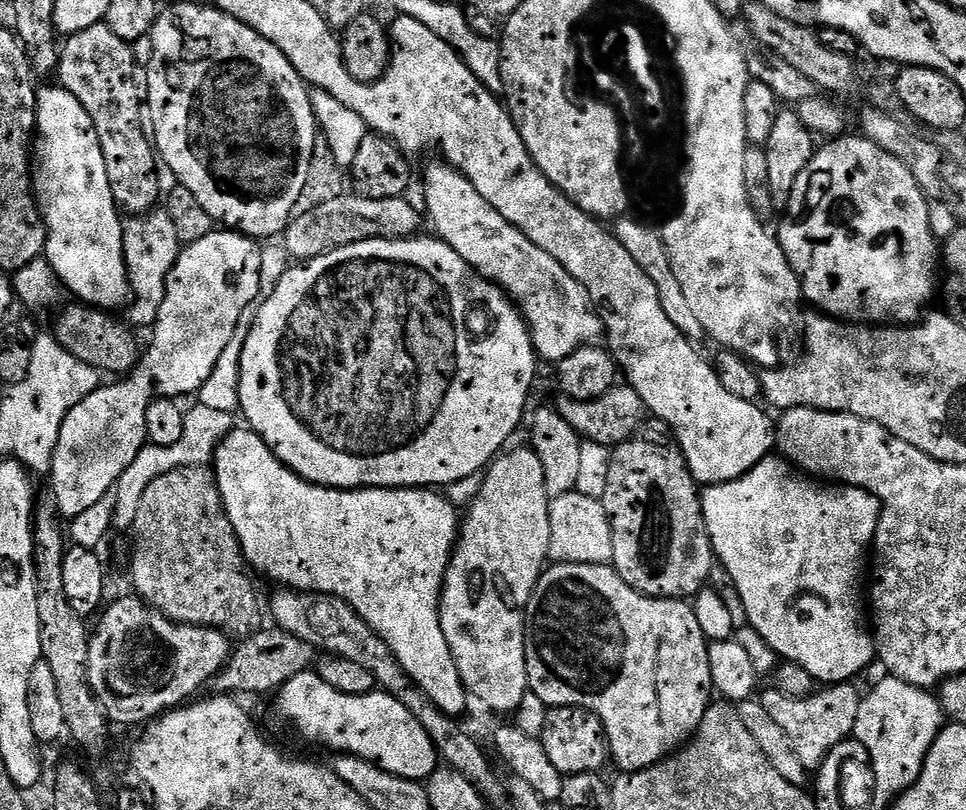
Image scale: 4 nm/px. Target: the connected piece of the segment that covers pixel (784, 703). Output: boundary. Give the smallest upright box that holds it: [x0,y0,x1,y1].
[758,682,862,770]

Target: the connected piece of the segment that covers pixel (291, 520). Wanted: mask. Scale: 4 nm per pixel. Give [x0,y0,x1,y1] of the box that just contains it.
[214,426,470,718]

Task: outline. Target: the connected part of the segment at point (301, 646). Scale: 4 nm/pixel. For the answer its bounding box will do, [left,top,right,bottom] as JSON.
[214,626,318,694]

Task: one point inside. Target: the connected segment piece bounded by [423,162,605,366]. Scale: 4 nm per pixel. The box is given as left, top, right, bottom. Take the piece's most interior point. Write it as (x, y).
(561, 318)

